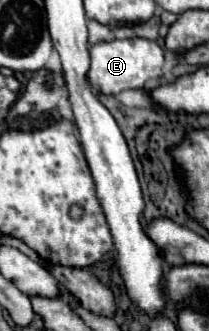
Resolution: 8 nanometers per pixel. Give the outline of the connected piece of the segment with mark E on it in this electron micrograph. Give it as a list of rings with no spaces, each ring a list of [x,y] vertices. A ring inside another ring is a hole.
[[[115,39],[101,45],[91,45],[89,81],[101,93],[117,95],[125,89],[145,89],[147,83],[157,83],[163,75],[163,49],[149,39]]]

